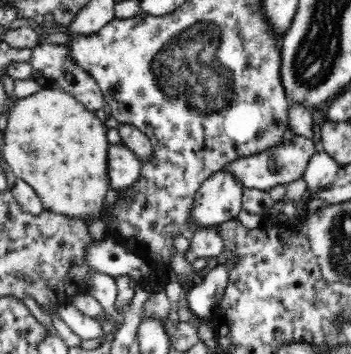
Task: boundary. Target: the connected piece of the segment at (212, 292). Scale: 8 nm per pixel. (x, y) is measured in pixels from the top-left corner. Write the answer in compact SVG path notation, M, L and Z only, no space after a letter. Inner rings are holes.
M216 266L208 271L202 282L192 288L187 288L188 304L191 313L199 318L210 319L213 309L220 303L225 287L228 283L228 274L224 266Z

